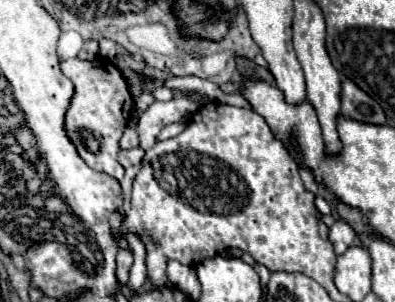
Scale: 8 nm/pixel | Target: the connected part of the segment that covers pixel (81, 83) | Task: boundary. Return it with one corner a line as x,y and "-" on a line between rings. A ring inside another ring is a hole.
71,58
61,62
61,70
75,84
75,96
69,106
69,114
65,116
65,128
69,130
69,138
77,146
81,158
95,170
105,172
117,180
123,178
123,166
117,162
119,140
123,130
131,120
131,92
125,76
107,60
97,58
93,62

